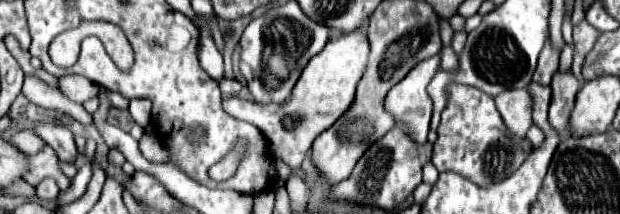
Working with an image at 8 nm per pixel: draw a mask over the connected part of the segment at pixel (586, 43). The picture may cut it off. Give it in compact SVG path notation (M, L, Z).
M582 19L578 25L574 25L574 41L576 41L576 51L574 51L574 63L572 63L572 73L578 77L580 83L584 83L582 79L582 63L584 57L588 55L588 51L594 47L596 39L598 39L600 31L596 31L590 23L586 23L586 19Z

